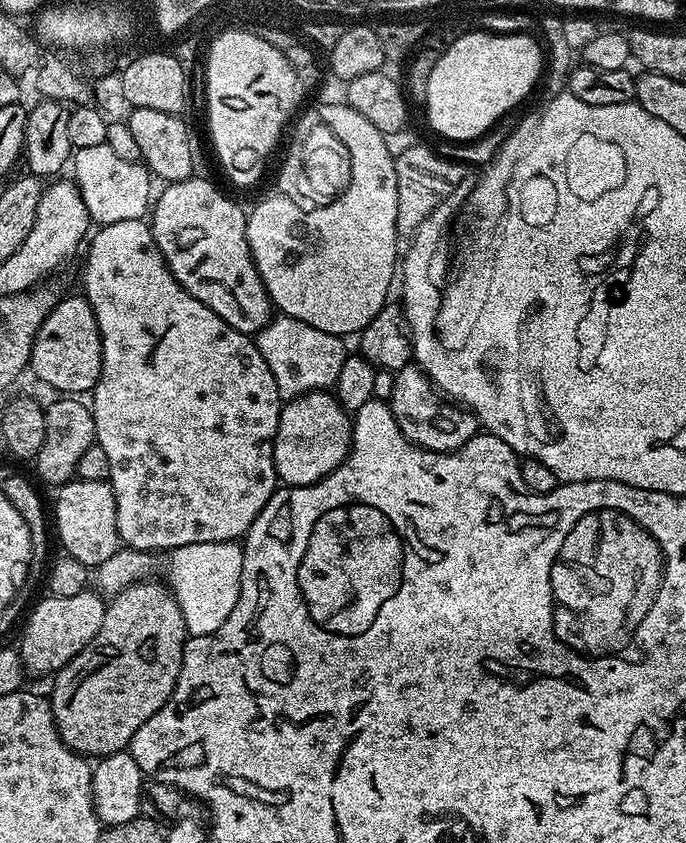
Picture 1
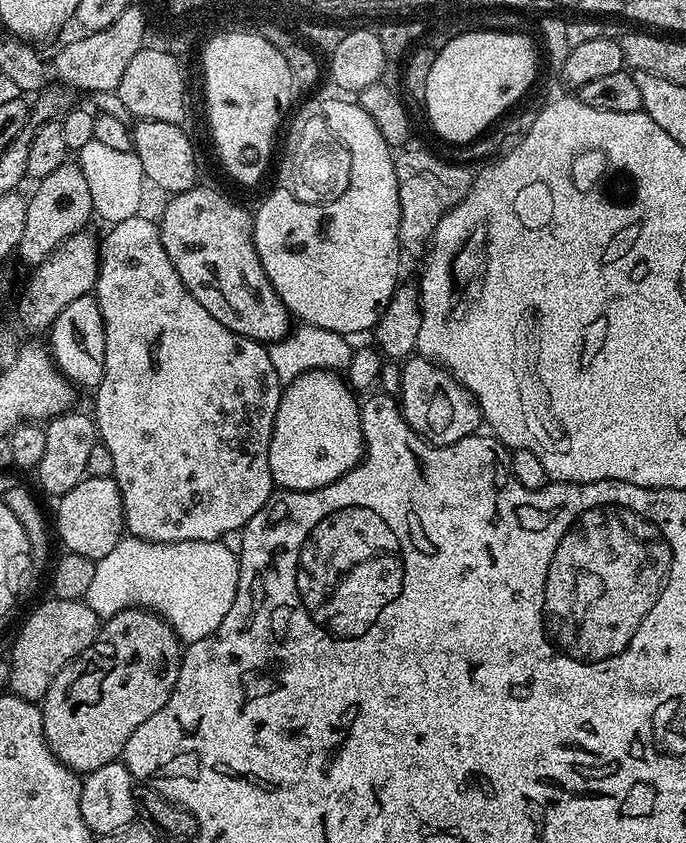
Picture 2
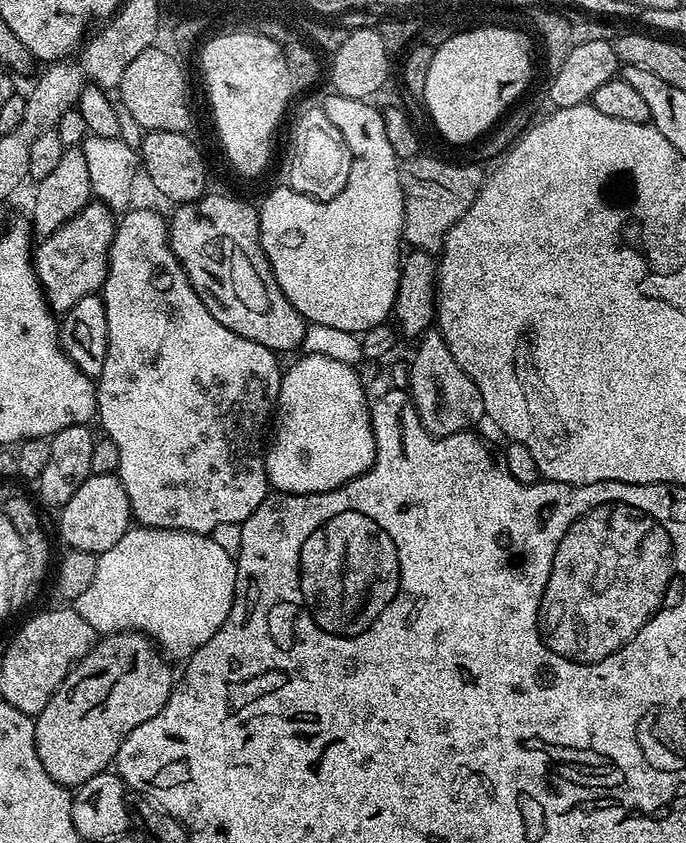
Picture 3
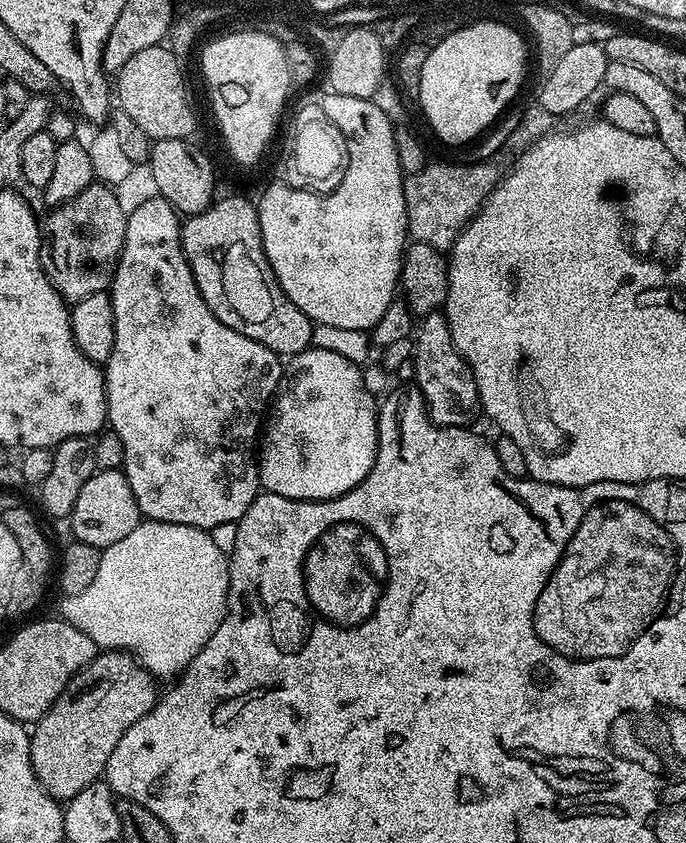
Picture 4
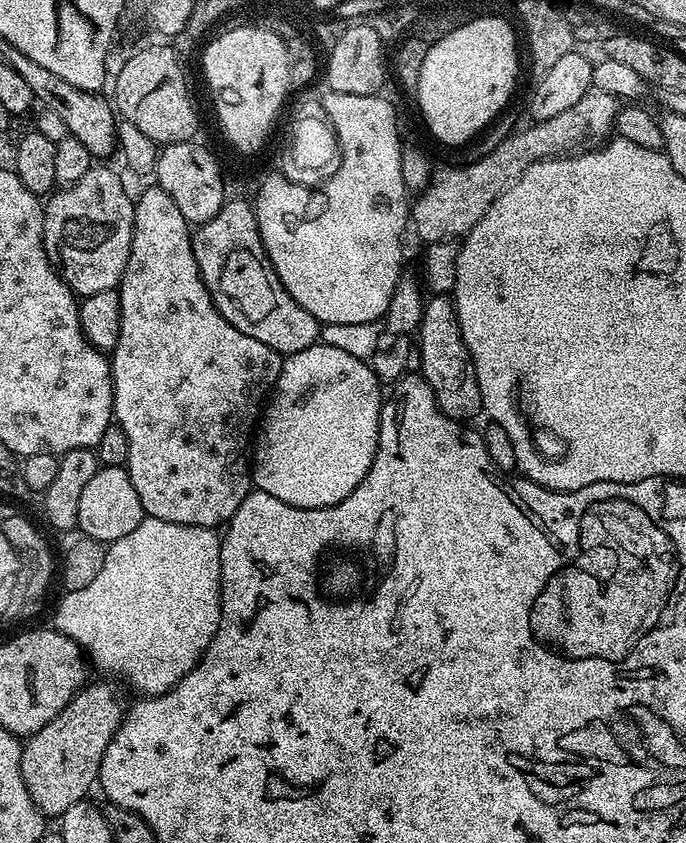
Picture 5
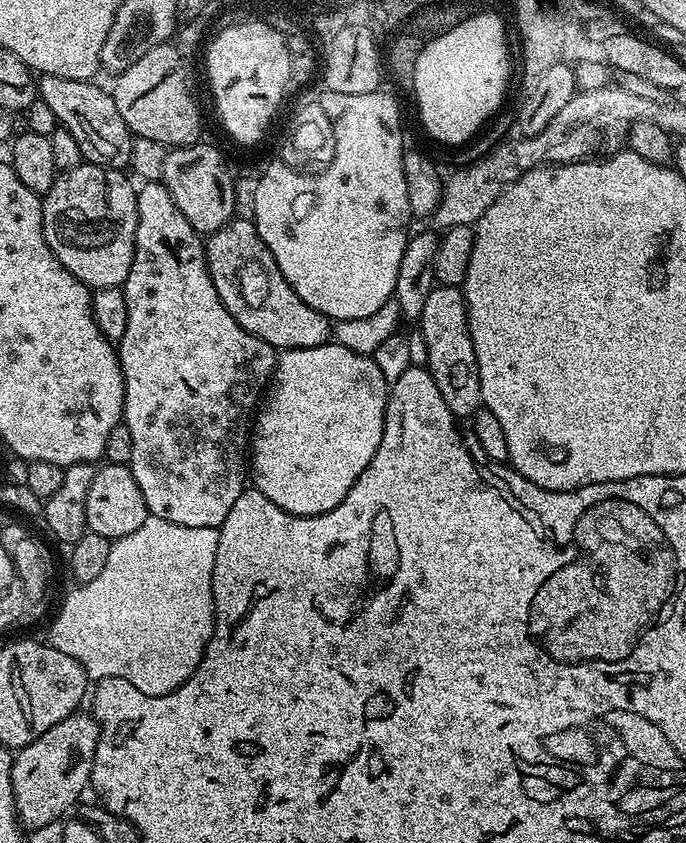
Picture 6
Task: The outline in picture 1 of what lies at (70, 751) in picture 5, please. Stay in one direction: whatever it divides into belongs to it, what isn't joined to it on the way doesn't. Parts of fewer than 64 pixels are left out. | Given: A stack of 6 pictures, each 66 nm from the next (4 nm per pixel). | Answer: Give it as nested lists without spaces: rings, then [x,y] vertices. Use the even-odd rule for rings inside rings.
[[[152,578],[142,580],[115,593],[107,601],[98,634],[94,634],[94,638],[66,667],[55,673],[56,685],[52,688],[50,703],[56,729],[64,745],[85,758],[125,751],[134,734],[138,734],[138,726],[142,726],[146,718],[154,718],[154,714],[166,706],[178,682],[184,645],[190,639],[186,618],[182,618],[182,610],[167,583],[155,584],[154,581]]]

